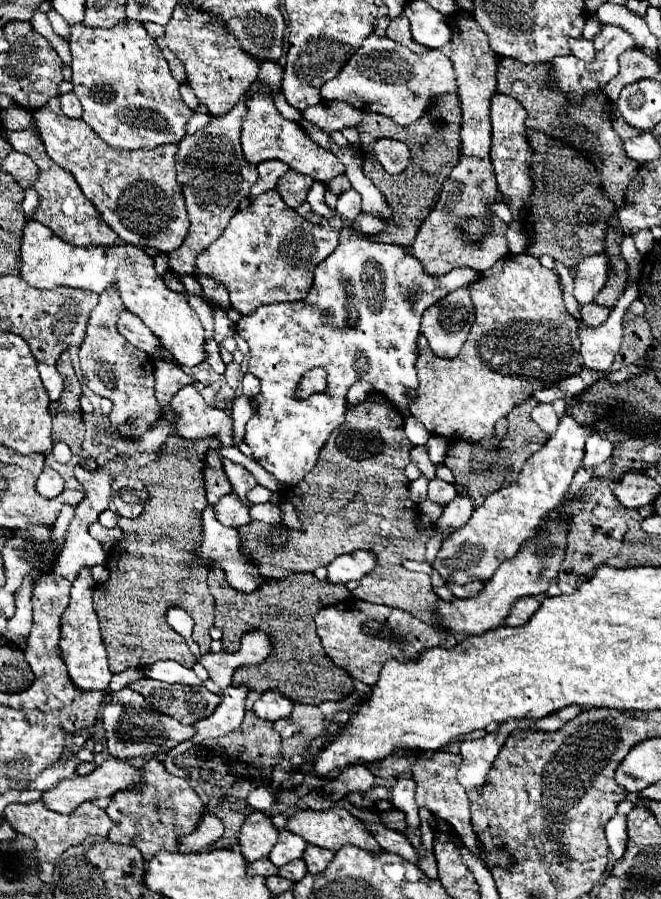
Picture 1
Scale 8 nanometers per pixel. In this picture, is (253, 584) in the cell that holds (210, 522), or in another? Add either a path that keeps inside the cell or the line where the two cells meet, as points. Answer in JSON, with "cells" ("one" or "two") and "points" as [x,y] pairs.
{"cells":"one","points":[[225,555]]}

